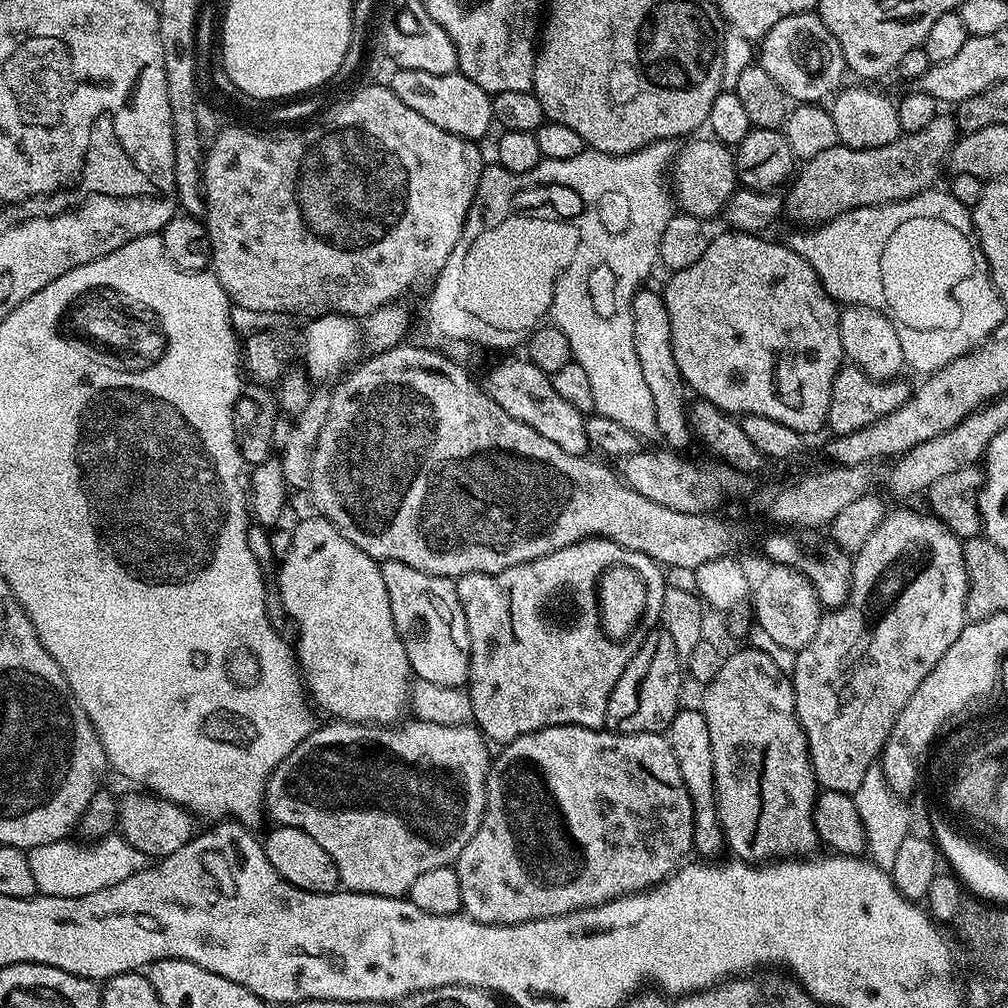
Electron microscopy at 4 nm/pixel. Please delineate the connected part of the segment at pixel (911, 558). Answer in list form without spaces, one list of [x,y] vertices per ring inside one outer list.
[[[900,508],[897,512],[889,511],[884,517],[884,521],[866,538],[866,542],[855,553],[852,562],[852,589],[848,595],[848,603],[841,608],[834,608],[825,611],[820,617],[818,634],[806,642],[806,646],[796,653],[796,665],[790,669],[790,679],[794,690],[794,702],[796,703],[796,713],[798,722],[806,734],[808,743],[808,754],[812,769],[816,775],[816,783],[826,792],[847,792],[855,794],[862,786],[862,778],[866,778],[866,770],[870,770],[877,763],[878,757],[884,750],[884,743],[906,702],[910,702],[914,690],[922,686],[922,678],[938,666],[938,658],[954,646],[958,634],[962,634],[965,623],[968,620],[967,614],[967,594],[969,588],[969,578],[966,562],[963,558],[963,543],[961,537],[949,532],[947,526],[939,520],[937,516],[915,512],[912,508]]]

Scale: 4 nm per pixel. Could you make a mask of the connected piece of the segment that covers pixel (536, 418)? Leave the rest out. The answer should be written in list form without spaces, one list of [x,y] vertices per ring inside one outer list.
[[[526,358],[504,360],[501,364],[494,365],[489,370],[488,377],[482,380],[482,387],[487,396],[494,398],[494,402],[498,402],[498,406],[502,406],[506,414],[510,414],[510,418],[538,430],[542,438],[550,438],[550,442],[554,442],[554,446],[561,450],[566,450],[566,454],[582,456],[589,451],[584,425],[585,413],[574,410],[570,402],[565,402],[554,391],[551,375],[538,370],[538,366],[534,366]]]

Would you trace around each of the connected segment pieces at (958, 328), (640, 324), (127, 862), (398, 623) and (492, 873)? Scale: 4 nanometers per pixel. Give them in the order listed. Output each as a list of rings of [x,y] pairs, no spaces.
[[[929,190],[920,192],[917,196],[911,196],[908,200],[899,200],[893,204],[879,204],[869,208],[859,208],[850,210],[833,220],[827,220],[825,224],[813,227],[803,236],[802,233],[796,232],[792,237],[786,240],[789,248],[792,248],[818,274],[822,286],[833,296],[841,305],[861,304],[877,308],[880,312],[890,318],[890,322],[895,328],[898,328],[898,342],[902,342],[902,354],[904,363],[909,369],[920,372],[919,374],[931,374],[937,372],[942,366],[946,366],[952,360],[957,360],[959,356],[964,356],[973,348],[979,346],[995,328],[999,327],[1006,319],[1006,305],[1000,301],[1000,295],[996,293],[996,288],[992,284],[992,278],[988,275],[988,263],[984,257],[984,252],[980,248],[980,239],[976,236],[976,228],[972,224],[971,211],[954,198],[951,191],[936,192]]]
[[[641,290],[632,299],[632,317],[634,318],[634,355],[638,358],[638,367],[642,369],[642,379],[650,390],[650,399],[654,401],[654,418],[656,419],[655,435],[665,440],[672,450],[684,450],[688,443],[693,443],[692,428],[688,425],[689,393],[682,374],[678,370],[678,362],[674,362],[672,335],[670,334],[670,314],[664,305],[664,297],[659,291]]]
[[[111,833],[95,842],[74,844],[72,840],[50,842],[46,846],[27,849],[30,871],[34,874],[36,891],[42,896],[84,897],[97,890],[114,886],[130,874],[145,867],[146,857],[125,842],[124,837]]]
[[[386,560],[380,564],[382,582],[386,582],[386,594],[390,596],[390,614],[400,635],[402,646],[406,646],[406,658],[416,680],[434,682],[439,688],[464,688],[468,683],[468,663],[470,662],[470,634],[466,626],[466,614],[458,598],[456,580],[451,576],[422,574],[406,562]]]
[[[559,724],[512,740],[499,751],[500,757],[497,760],[495,757],[488,769],[482,822],[474,838],[466,842],[454,865],[458,874],[458,886],[462,890],[462,912],[469,920],[477,920],[479,924],[521,924],[531,920],[545,920],[551,916],[565,916],[568,912],[595,908],[598,904],[617,900],[620,896],[647,892],[649,888],[667,881],[685,859],[683,856],[693,851],[694,810],[686,782],[682,782],[682,770],[678,770],[678,761],[674,759],[674,750],[670,750],[667,735],[659,732],[622,734],[598,728],[583,728],[577,724]]]

